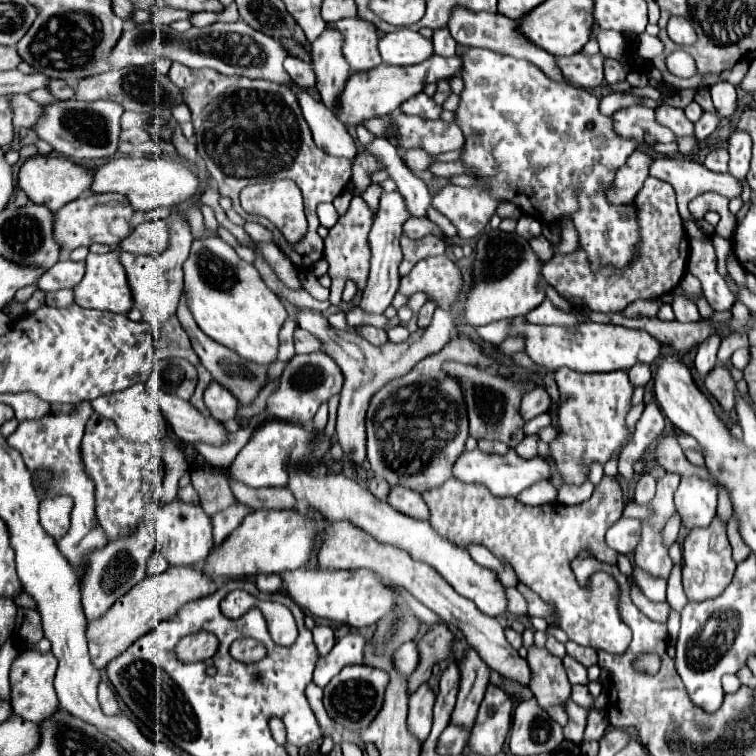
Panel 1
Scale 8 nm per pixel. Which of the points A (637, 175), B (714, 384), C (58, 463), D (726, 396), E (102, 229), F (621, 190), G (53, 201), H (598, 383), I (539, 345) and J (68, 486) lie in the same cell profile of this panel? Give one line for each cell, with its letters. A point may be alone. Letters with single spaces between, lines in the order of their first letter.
A F
B D
C J
E
G
H
I

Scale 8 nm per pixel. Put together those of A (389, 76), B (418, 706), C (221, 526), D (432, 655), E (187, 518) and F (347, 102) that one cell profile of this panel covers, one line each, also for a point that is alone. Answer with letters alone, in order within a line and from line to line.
A F
B
C
D
E

